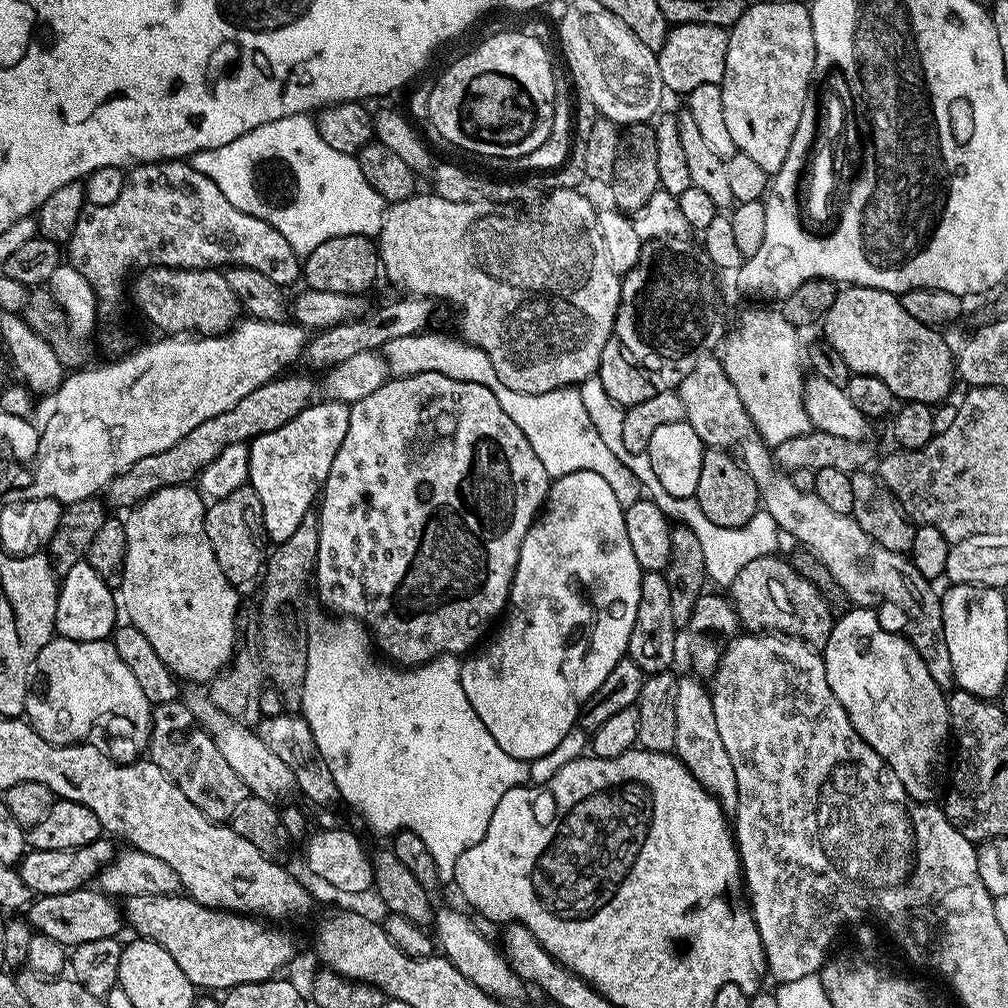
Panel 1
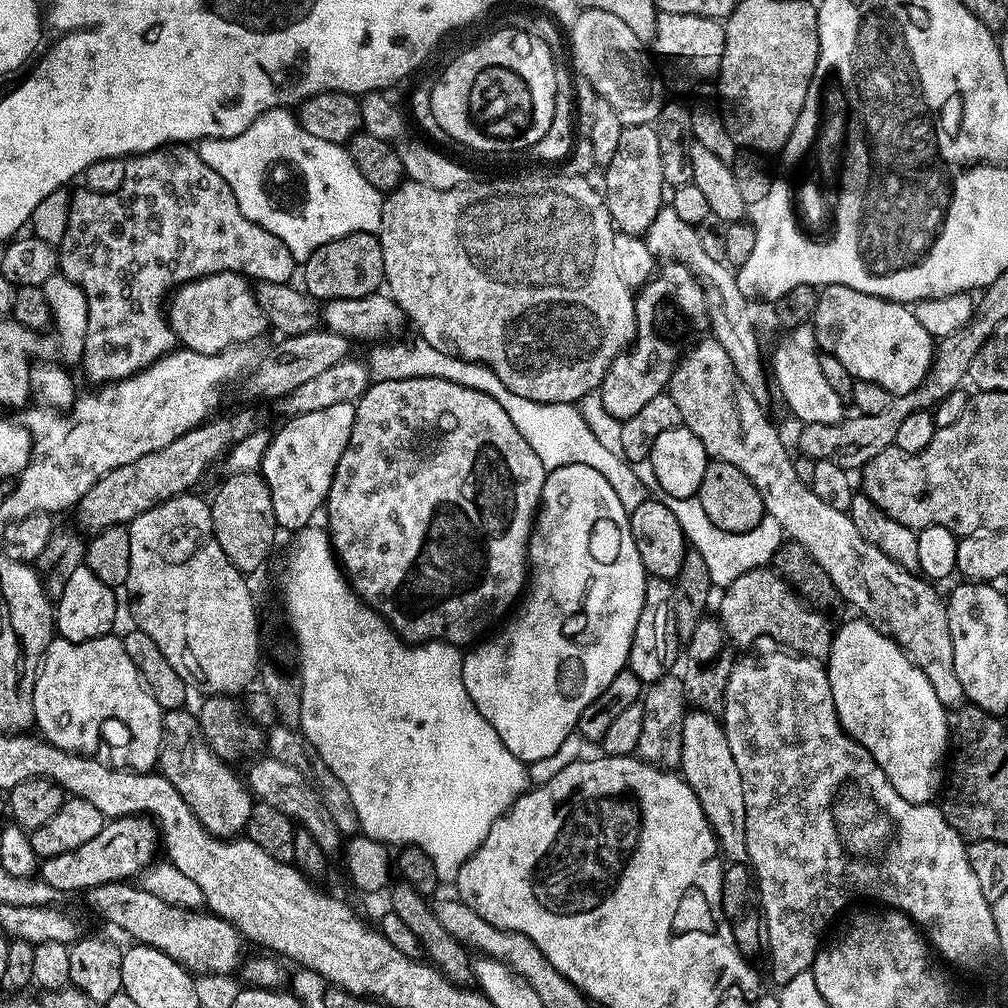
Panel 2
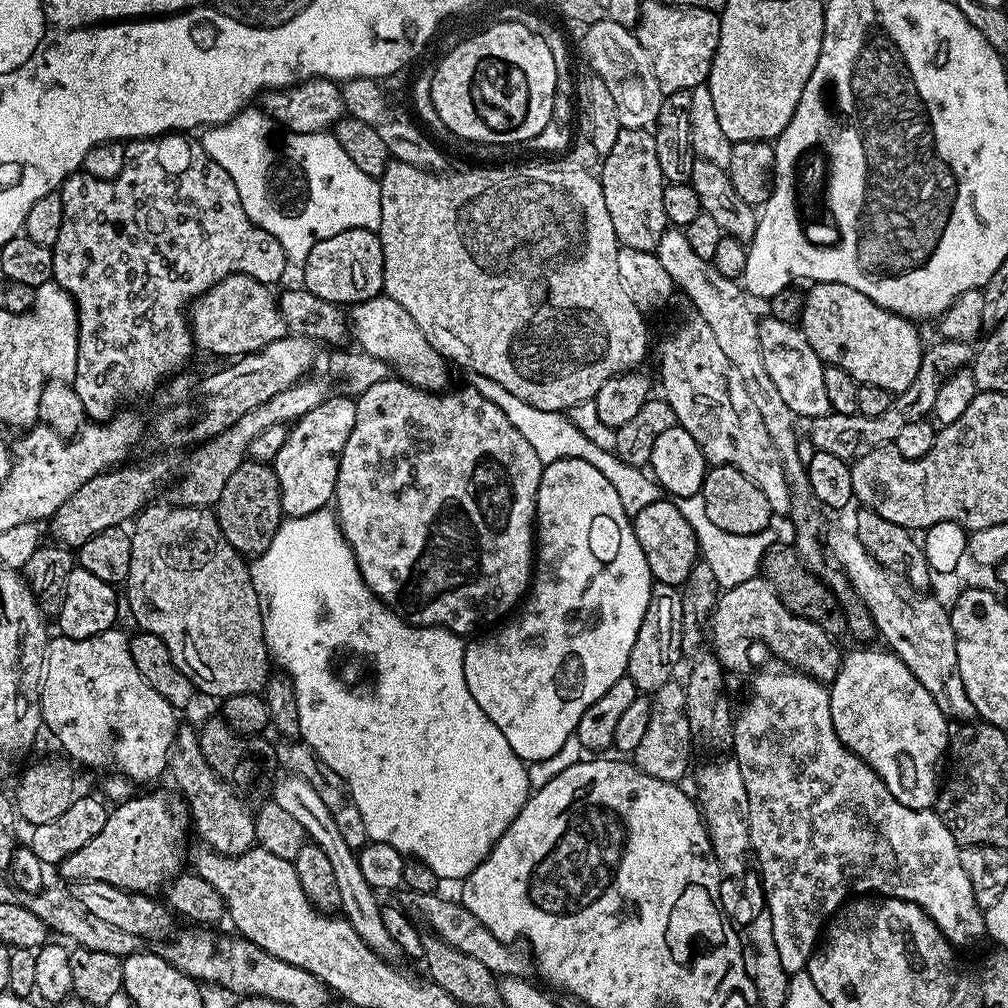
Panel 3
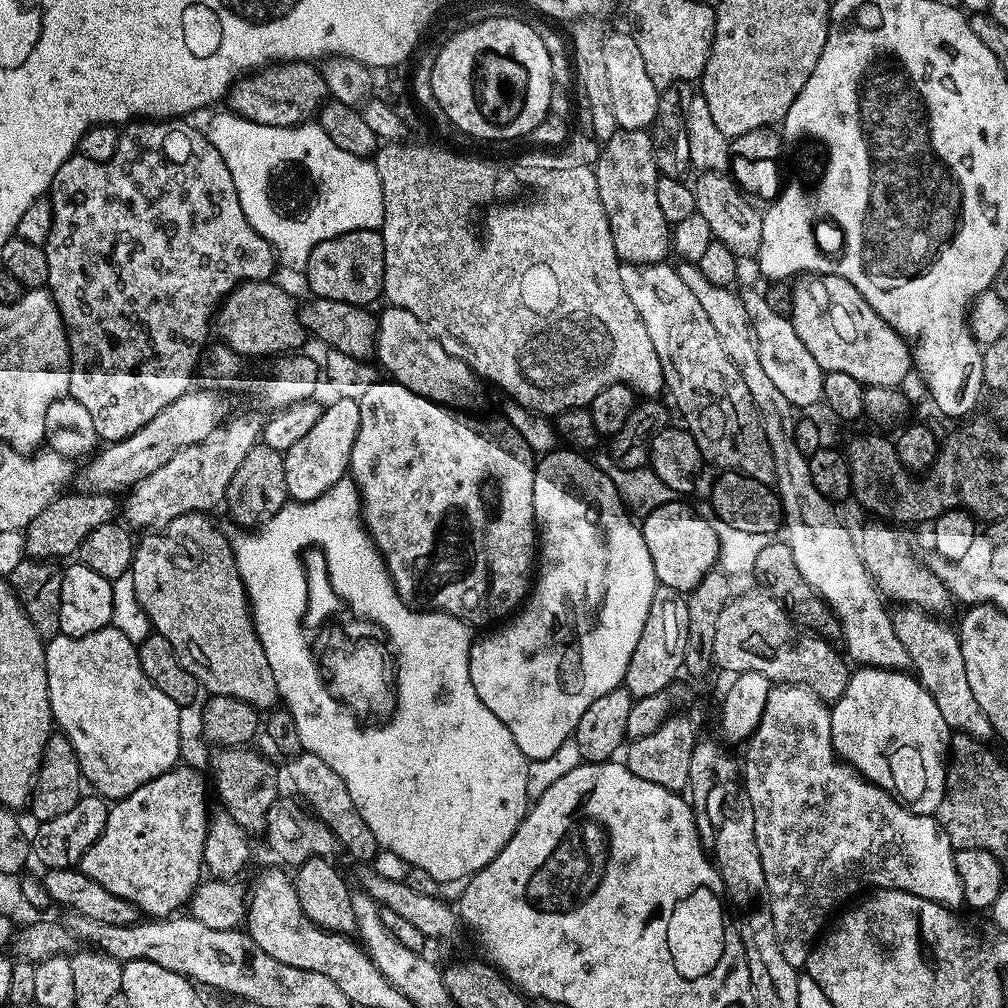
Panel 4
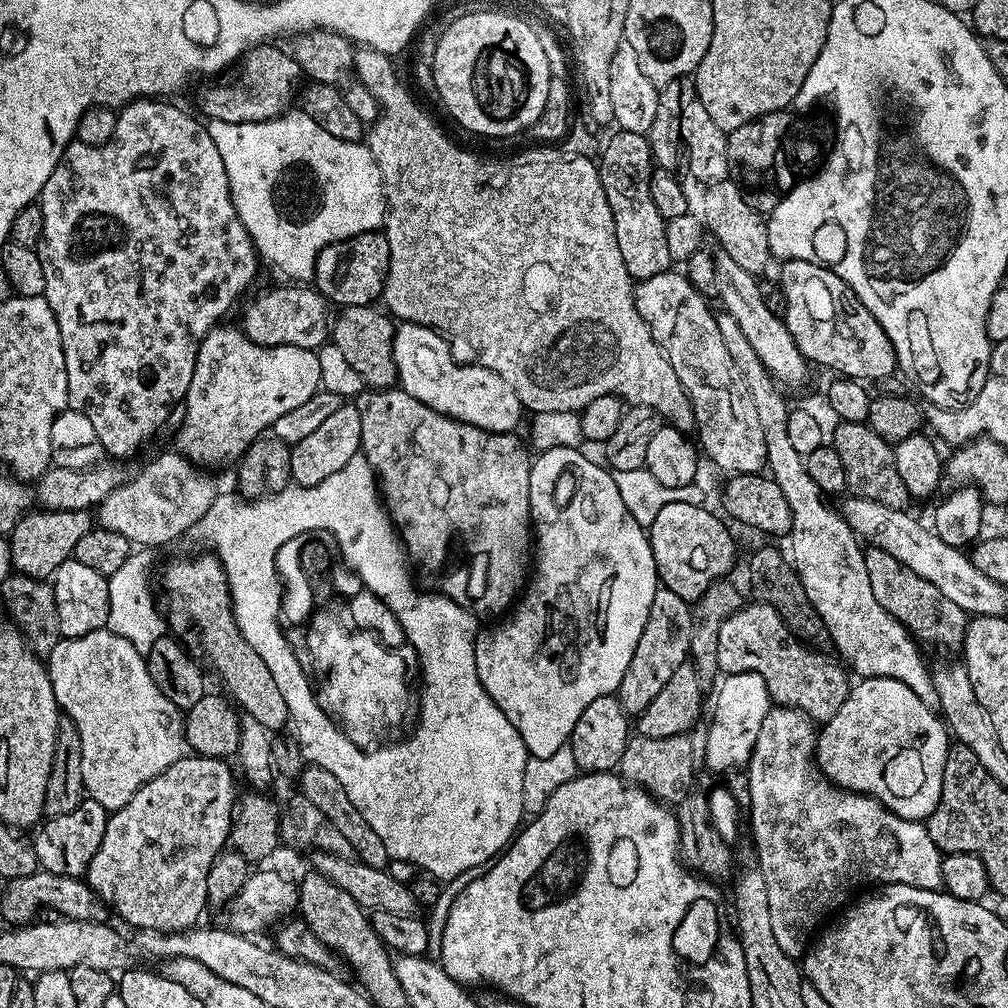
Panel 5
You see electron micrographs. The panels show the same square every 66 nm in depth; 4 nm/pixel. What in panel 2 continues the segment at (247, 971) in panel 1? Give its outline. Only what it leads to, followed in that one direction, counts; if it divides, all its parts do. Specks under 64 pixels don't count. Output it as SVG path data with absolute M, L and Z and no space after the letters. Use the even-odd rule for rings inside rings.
M115 880L106 882L88 889L86 893L88 904L108 924L113 924L120 932L125 932L137 944L145 944L154 950L162 950L174 962L178 962L189 972L199 975L226 975L232 976L243 965L246 959L244 947L246 941L240 932L230 922L226 922L220 916L215 916L207 910L194 908L179 908L170 906L170 902L162 902L162 898L142 890L135 883Z

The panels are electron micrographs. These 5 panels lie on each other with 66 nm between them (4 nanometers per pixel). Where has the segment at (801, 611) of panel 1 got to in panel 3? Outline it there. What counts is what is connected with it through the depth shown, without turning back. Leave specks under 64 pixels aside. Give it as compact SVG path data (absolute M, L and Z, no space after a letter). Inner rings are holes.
M757 576L742 582L741 585L733 588L726 588L721 591L716 598L716 609L712 612L710 621L710 648L716 653L717 659L723 669L744 668L748 664L748 647L751 646L752 640L757 640L760 644L765 644L774 655L780 660L785 660L787 667L792 670L799 670L808 676L821 682L830 682L838 674L842 663L842 651L835 639L822 630L814 622L794 614L785 606L779 598L776 597L774 586L763 576Z

